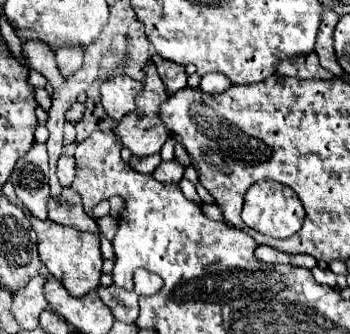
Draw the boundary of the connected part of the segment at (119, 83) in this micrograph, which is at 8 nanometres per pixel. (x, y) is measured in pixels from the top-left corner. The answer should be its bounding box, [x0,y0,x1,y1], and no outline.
[101,76,143,122]

